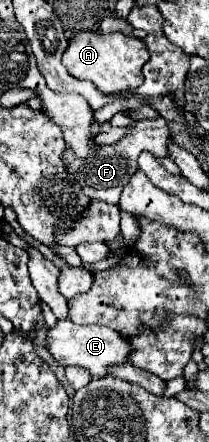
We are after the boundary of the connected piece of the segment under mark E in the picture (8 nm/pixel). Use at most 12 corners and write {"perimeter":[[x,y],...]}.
{"perimeter":[[58,320],[46,350],[94,378],[128,362],[128,342],[108,326]]}

